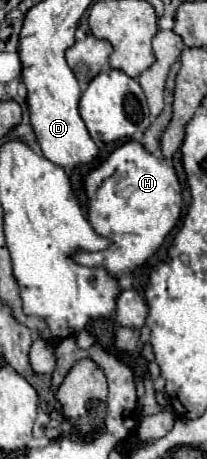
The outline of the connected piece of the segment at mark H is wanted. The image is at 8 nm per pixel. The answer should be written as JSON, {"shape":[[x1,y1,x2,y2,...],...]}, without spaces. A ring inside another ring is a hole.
{"shape":[[133,140,115,148,85,176,85,190,89,198,87,220,111,244,103,252,77,252,73,260,89,268,101,266,117,280,141,266,163,244,181,216,181,186,173,166,159,162]]}

